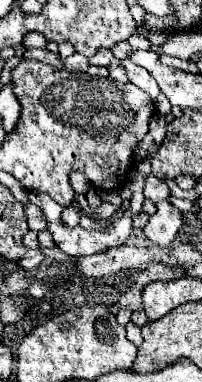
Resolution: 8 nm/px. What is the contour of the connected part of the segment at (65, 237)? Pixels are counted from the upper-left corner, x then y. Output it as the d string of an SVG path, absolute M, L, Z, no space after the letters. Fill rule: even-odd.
M30 192L30 202L34 206L38 206L40 210L46 210L46 220L48 220L48 232L52 234L52 240L54 244L68 256L92 256L92 254L98 254L98 252L104 252L108 248L116 248L116 246L122 246L126 242L126 238L130 236L132 232L132 216L130 214L124 214L122 218L118 218L114 224L102 228L102 230L84 230L82 226L76 226L76 228L68 228L60 222L60 204L54 202L48 194L42 194L42 192Z

